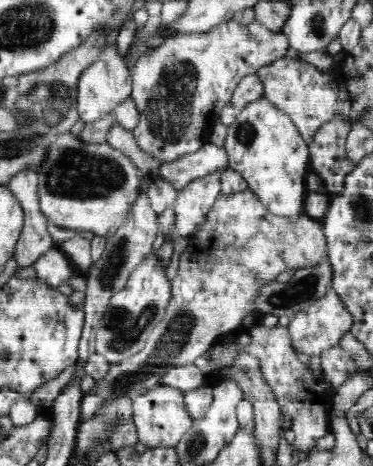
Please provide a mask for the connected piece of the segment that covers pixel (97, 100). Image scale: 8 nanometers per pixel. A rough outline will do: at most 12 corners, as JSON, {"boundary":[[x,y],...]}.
{"boundary":[[115,45],[78,83],[79,119],[93,122],[131,98],[132,75]]}

